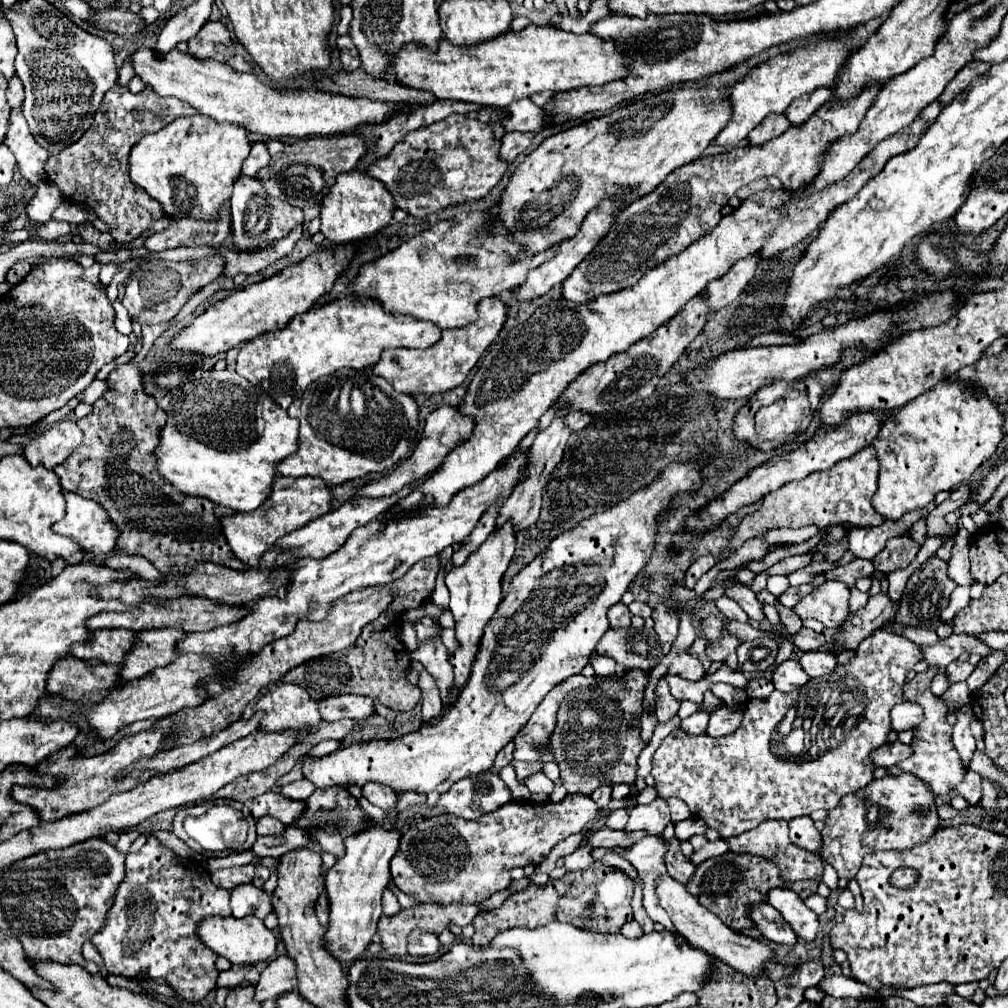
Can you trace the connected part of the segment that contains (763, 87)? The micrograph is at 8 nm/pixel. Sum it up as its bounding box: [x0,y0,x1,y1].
[714,40,852,148]

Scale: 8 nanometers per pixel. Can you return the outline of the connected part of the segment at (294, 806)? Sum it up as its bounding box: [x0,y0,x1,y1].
[250,792,304,824]

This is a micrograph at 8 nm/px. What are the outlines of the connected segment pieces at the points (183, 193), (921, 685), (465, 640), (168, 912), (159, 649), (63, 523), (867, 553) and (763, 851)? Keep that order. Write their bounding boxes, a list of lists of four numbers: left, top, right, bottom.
[[130,116,250,218],[890,668,966,796],[446,522,514,686],[92,838,230,1002],[120,630,184,680],[52,492,118,556],[848,502,935,558],[728,820,822,882]]

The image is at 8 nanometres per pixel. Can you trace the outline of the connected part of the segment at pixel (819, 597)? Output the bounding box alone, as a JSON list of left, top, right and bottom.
[794,582,850,628]

